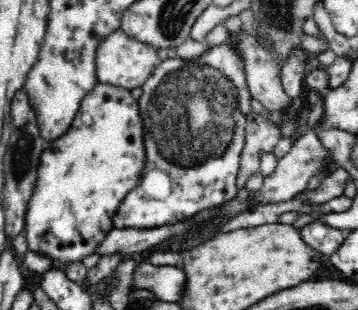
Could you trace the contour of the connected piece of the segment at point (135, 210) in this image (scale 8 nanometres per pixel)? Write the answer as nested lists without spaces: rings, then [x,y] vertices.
[[[230,34],[222,43],[210,46],[196,57],[167,58],[160,61],[140,86],[142,95],[137,99],[141,117],[146,163],[143,173],[158,169],[170,179],[170,195],[166,199],[154,199],[150,195],[127,195],[116,213],[115,228],[134,227],[152,229],[162,225],[172,225],[196,215],[198,211],[217,207],[232,201],[239,190],[237,179],[242,150],[246,143],[248,115],[252,111],[252,94],[246,82],[246,64],[238,52],[238,35]]]

